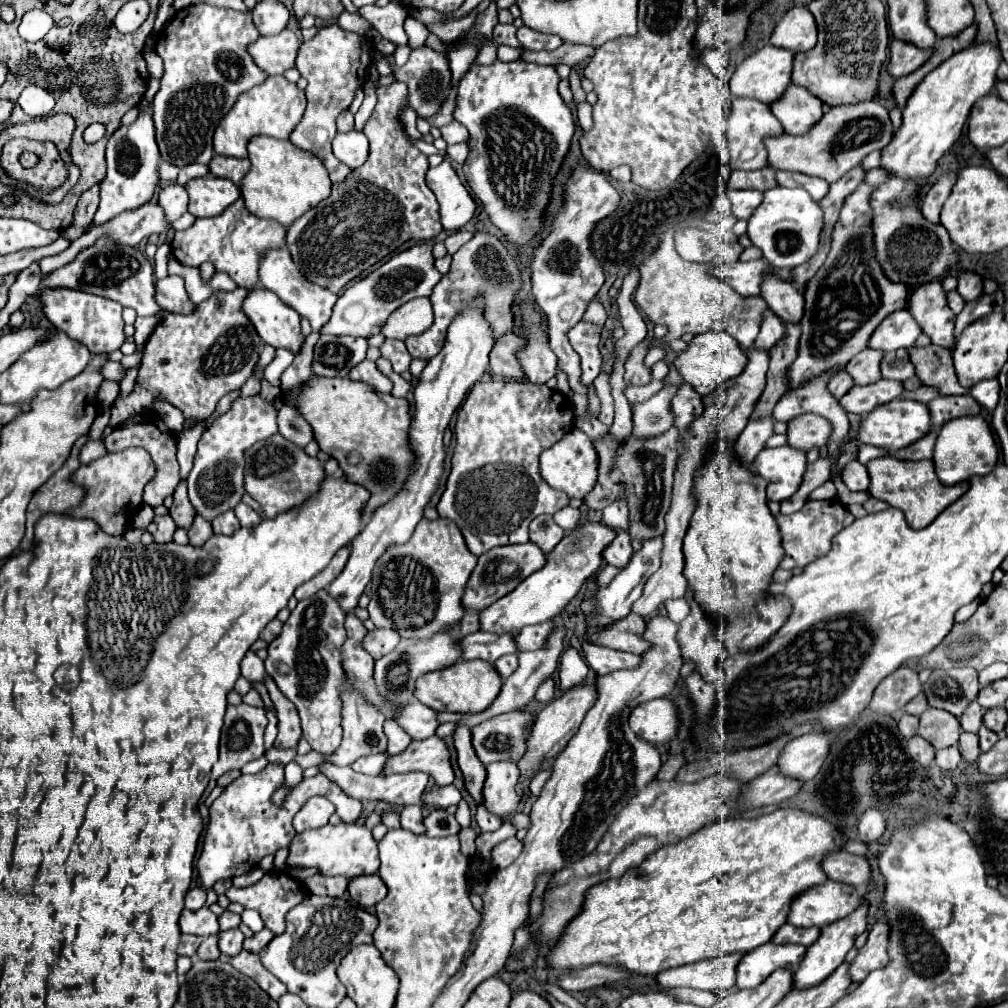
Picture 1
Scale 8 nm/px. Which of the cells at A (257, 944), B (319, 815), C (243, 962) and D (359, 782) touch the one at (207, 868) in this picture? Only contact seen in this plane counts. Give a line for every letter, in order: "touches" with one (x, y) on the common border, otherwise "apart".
A: apart
B: touches (306, 802)
C: apart
D: touches (339, 787)

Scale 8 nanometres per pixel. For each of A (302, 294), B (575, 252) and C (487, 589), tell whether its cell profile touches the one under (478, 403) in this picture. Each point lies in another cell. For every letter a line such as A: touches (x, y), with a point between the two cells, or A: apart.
A: apart
B: touches (573, 411)
C: touches (502, 545)

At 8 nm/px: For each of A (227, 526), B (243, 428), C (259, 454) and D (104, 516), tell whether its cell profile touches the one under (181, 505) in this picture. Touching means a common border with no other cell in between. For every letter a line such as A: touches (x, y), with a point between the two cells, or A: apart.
A: apart
B: touches (189, 499)
C: apart
D: apart

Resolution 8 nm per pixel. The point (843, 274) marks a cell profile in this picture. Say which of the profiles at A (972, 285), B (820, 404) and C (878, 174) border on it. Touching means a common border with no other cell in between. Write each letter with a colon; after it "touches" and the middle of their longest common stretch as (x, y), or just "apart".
A: apart
B: touches (816, 376)
C: touches (869, 183)

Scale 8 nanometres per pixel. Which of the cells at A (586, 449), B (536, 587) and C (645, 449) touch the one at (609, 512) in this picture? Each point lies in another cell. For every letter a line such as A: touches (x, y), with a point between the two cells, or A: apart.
A: apart
B: touches (609, 523)
C: touches (627, 506)

